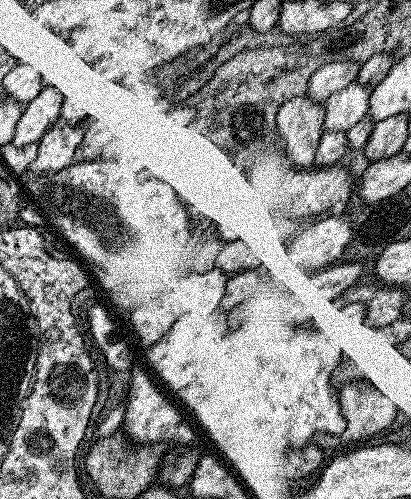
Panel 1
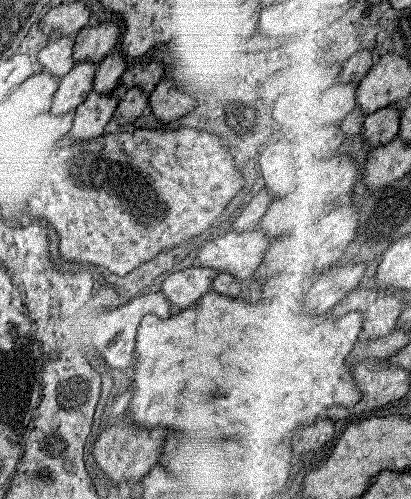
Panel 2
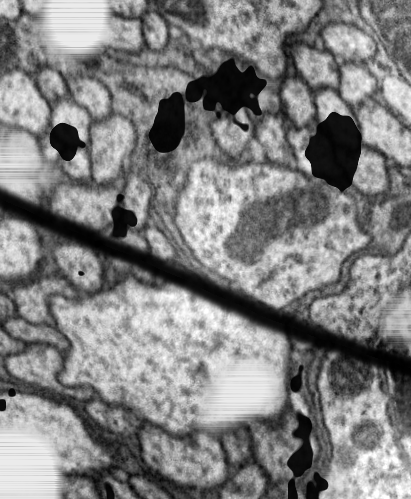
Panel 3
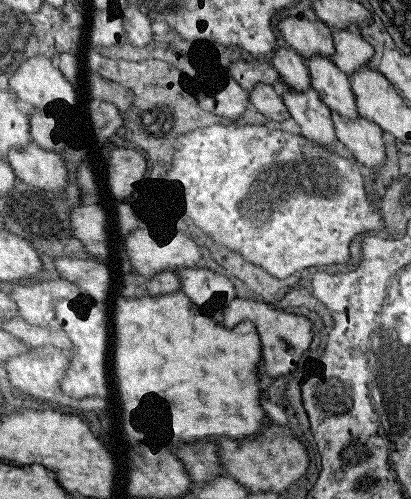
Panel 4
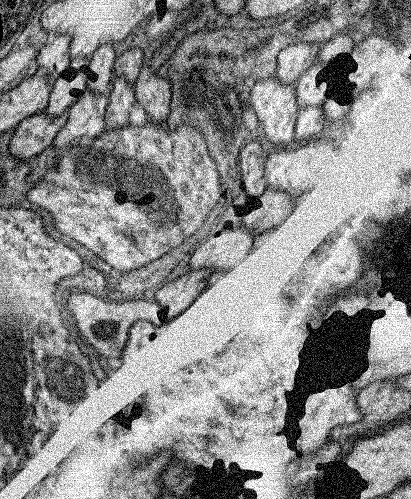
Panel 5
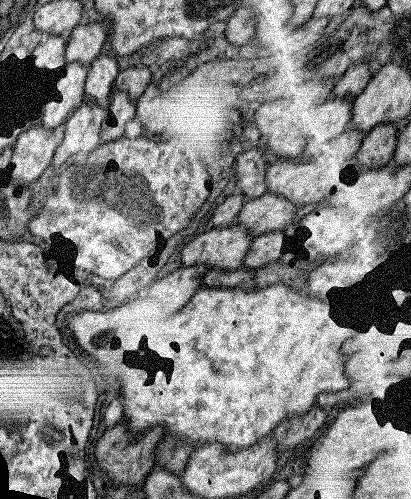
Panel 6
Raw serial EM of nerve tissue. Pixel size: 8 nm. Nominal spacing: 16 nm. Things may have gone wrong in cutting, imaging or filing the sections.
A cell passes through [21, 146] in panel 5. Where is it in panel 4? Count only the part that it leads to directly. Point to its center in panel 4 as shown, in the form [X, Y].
[365, 140]

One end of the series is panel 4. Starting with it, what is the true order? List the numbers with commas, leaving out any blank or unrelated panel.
4, 2, 1, 3, 6, 5

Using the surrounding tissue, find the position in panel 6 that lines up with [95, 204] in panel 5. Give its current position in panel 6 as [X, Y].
[86, 221]

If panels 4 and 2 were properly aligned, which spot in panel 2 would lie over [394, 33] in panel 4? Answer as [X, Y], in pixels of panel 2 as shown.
[18, 39]

